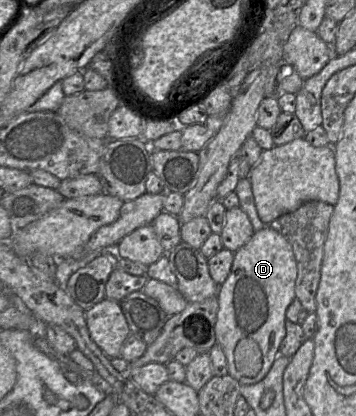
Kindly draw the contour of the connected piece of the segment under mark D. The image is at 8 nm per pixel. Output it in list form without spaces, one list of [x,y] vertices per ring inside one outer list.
[[[266,225],[234,253],[230,274],[219,286],[216,343],[223,350],[228,374],[241,385],[263,380],[285,337],[286,310],[295,299],[297,262],[288,240]]]

